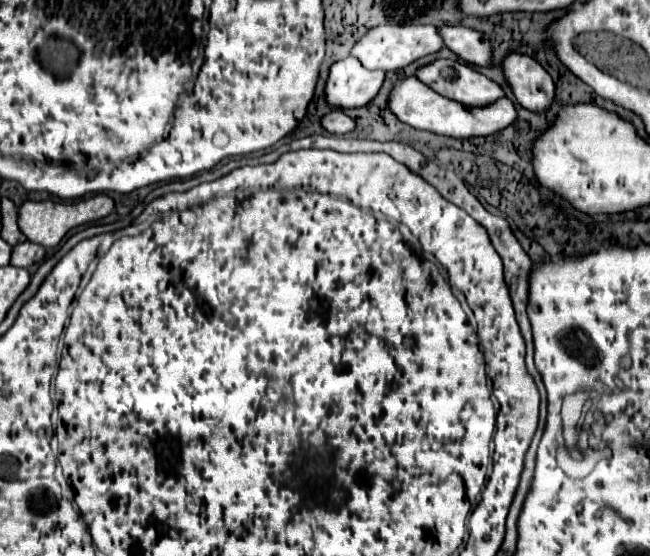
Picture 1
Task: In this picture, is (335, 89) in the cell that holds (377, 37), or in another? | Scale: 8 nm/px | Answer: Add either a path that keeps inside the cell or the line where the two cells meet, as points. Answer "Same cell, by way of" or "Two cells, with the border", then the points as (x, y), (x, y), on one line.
Two cells, with the border (349, 55), (353, 56), (354, 58), (357, 58), (362, 63), (362, 66), (364, 66), (364, 68), (370, 70), (382, 69), (385, 73)

